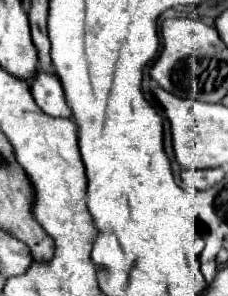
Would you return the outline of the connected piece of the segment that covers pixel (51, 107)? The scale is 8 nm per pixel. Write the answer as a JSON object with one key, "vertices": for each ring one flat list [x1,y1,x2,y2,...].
{"vertices":[[40,70,32,82,32,96,48,116,70,118,70,108,66,106,66,98,62,98,62,84,56,76]]}

